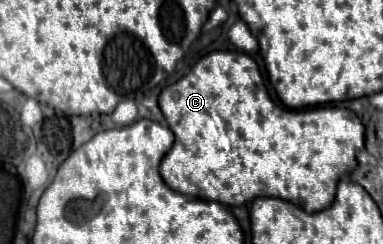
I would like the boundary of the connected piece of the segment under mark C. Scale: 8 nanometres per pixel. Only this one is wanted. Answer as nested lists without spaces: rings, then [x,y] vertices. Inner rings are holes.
[[[212,52],[204,58],[198,60],[198,64],[192,68],[190,74],[186,74],[182,80],[178,80],[176,84],[172,86],[166,86],[160,94],[160,110],[162,114],[166,116],[168,120],[168,126],[170,130],[174,132],[176,140],[174,140],[174,146],[170,148],[170,152],[164,156],[162,164],[160,164],[160,174],[164,178],[164,182],[180,192],[180,194],[186,194],[186,196],[194,196],[194,198],[202,198],[202,200],[214,200],[214,202],[220,202],[224,206],[244,206],[244,204],[252,204],[256,198],[262,198],[262,196],[268,196],[268,198],[280,198],[280,200],[286,200],[286,202],[292,202],[294,206],[302,208],[304,212],[308,214],[314,214],[314,212],[320,212],[320,210],[326,210],[332,206],[334,198],[336,198],[336,186],[340,182],[340,178],[344,174],[350,174],[356,166],[358,166],[358,154],[360,150],[364,150],[366,146],[366,132],[364,132],[364,124],[360,122],[360,118],[348,110],[348,108],[338,108],[338,106],[320,106],[320,108],[308,108],[308,110],[290,110],[290,108],[284,108],[284,106],[278,106],[272,102],[266,86],[264,86],[264,80],[260,76],[260,70],[256,66],[256,62],[244,54],[244,52]]]

